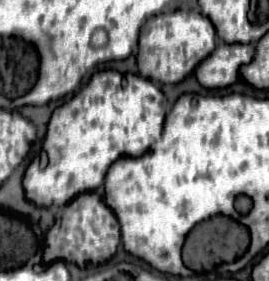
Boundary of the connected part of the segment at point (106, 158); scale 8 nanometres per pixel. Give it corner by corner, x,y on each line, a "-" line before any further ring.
111,69
95,73
89,79
89,83
79,91
79,95
75,93
73,99
69,99
67,103
63,103
53,111
53,117
47,127
47,135
43,141
43,151
47,153
47,165
41,167
39,157
35,157
29,163
23,177
25,197
37,207
53,207
53,205
61,207
61,205
67,205
75,195
97,189
103,183
105,173
115,159
123,155
139,157
151,147
153,141
161,137
165,113
167,113
165,95
153,81
143,79
138,74
119,73

